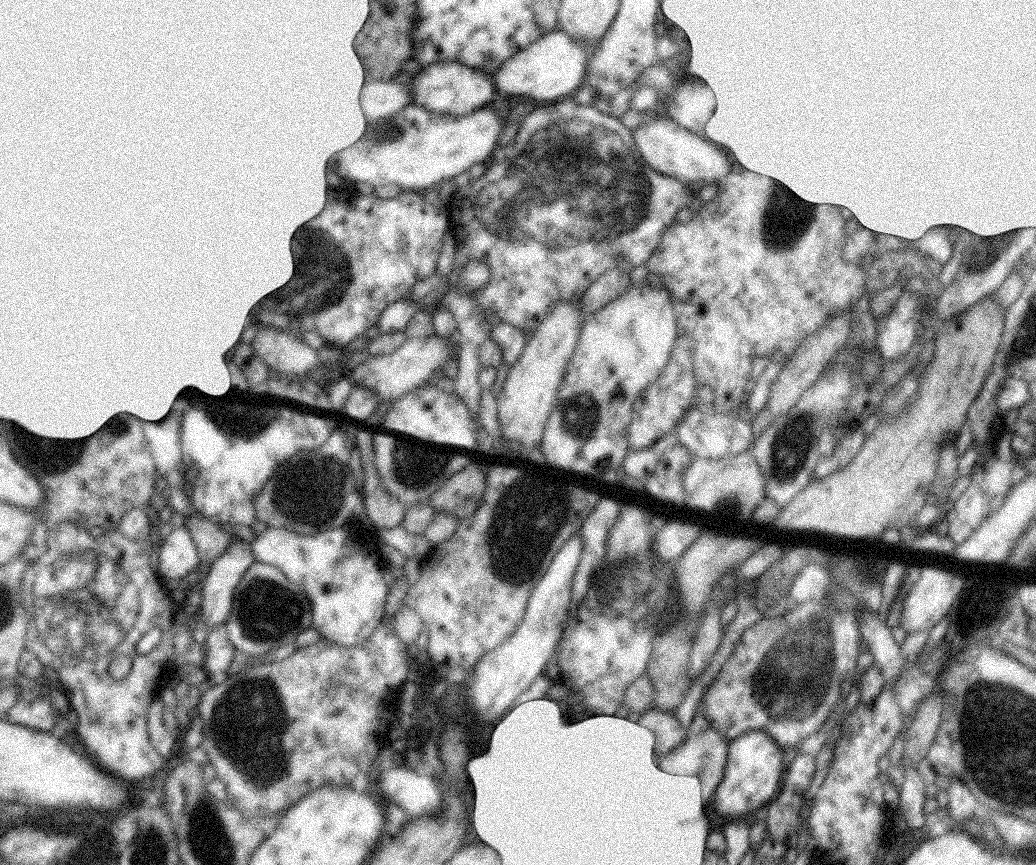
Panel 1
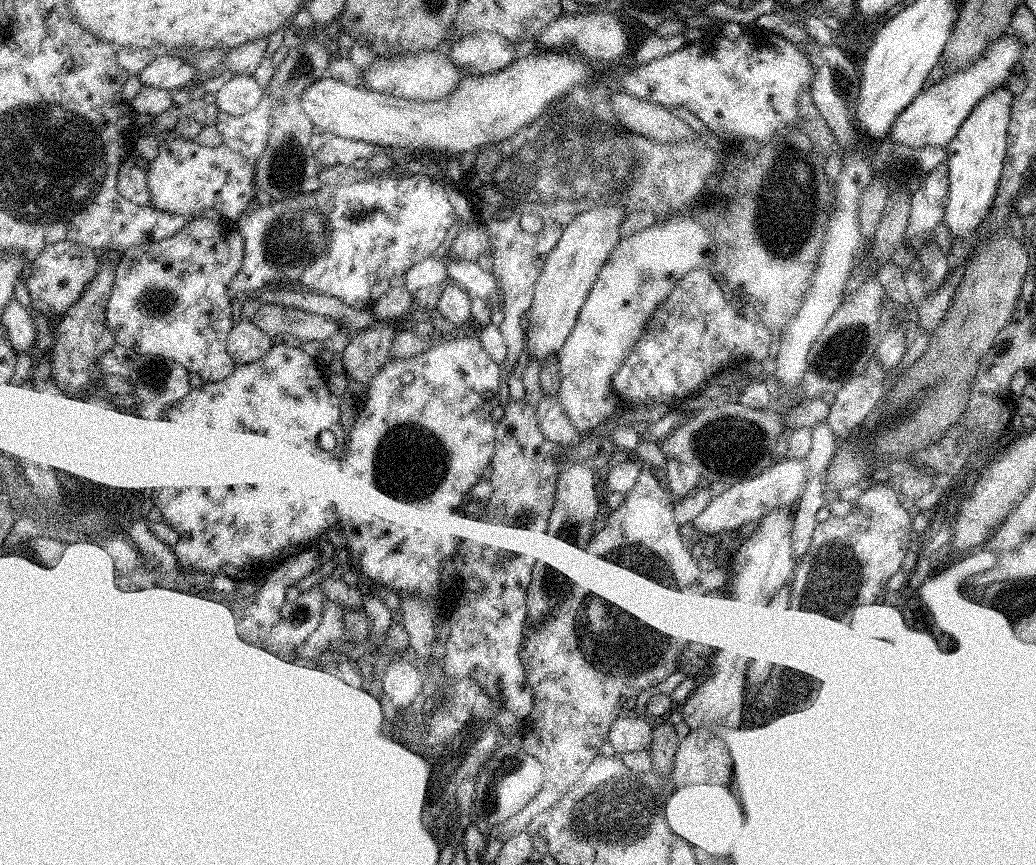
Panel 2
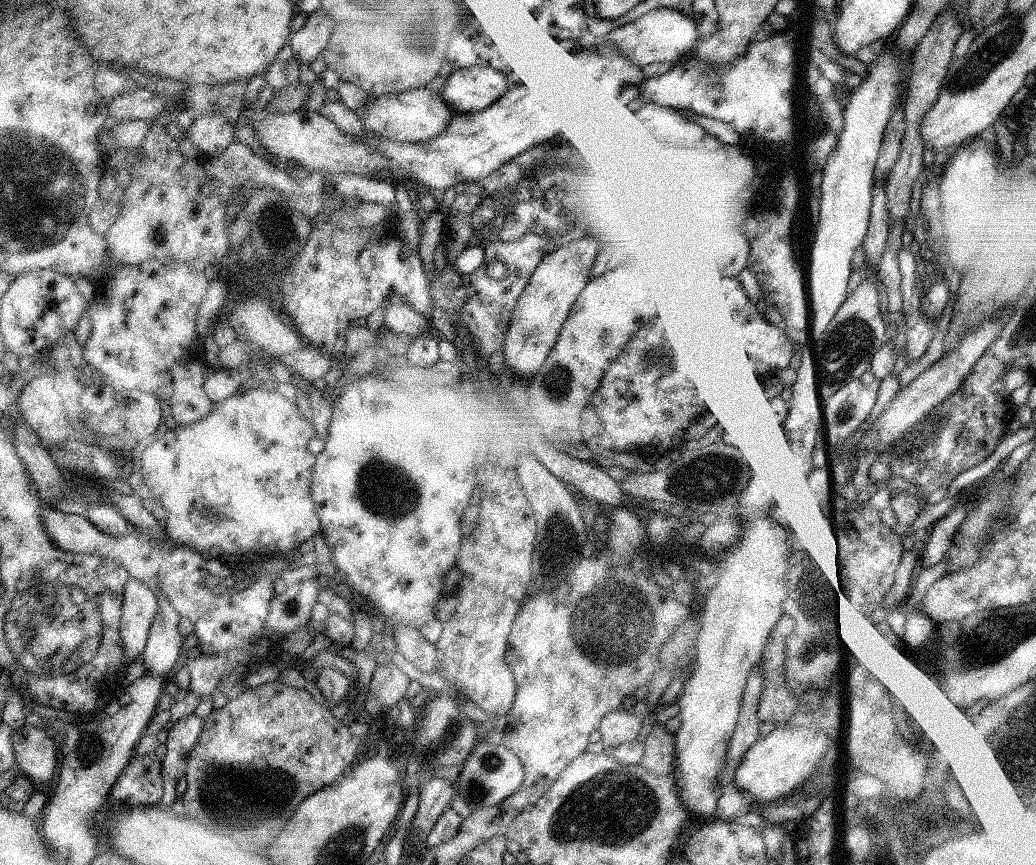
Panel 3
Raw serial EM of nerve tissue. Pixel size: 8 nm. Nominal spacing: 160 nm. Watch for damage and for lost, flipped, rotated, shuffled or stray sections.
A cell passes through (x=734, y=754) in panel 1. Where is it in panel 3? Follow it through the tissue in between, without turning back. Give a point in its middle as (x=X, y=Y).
(x=780, y=762)

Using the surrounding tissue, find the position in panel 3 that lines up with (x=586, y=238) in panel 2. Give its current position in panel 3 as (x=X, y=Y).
(x=556, y=285)

